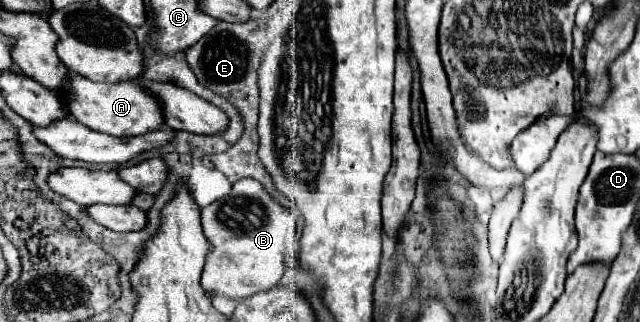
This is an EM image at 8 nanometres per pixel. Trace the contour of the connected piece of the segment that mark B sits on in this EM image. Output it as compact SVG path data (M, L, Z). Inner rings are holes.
M253 178L235 182L231 192L225 198L221 198L201 210L203 232L211 244L211 250L209 250L209 256L205 262L205 270L203 270L203 278L201 278L203 288L209 294L221 294L225 298L243 300L257 292L265 292L265 290L271 290L273 286L277 286L285 274L285 258L287 258L285 238L289 232L291 218L293 218L293 214L289 212L289 208L279 204L277 200L273 200L269 196L269 192L265 192L261 182L257 182Z

